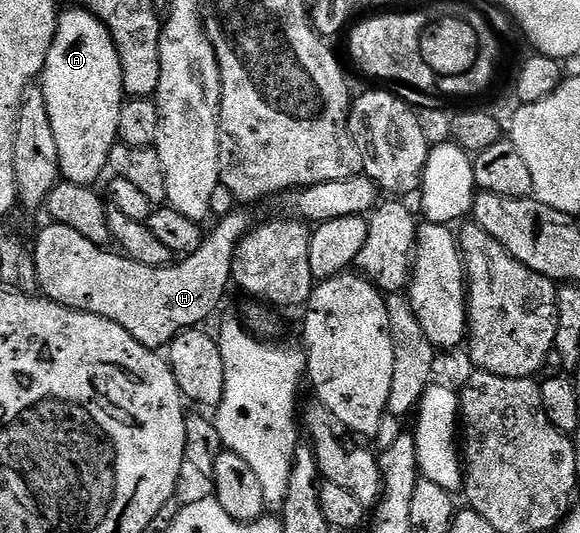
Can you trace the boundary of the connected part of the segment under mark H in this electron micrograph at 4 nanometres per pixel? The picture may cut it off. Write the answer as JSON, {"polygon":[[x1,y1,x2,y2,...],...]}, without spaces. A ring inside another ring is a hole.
{"polygon":[[232,209,228,215,222,216,212,231,203,236,203,243,192,255,172,261,165,267,141,265,128,259,126,255,115,249,98,247,89,237,81,237,77,229,69,229,69,225,48,222,48,227,33,242,35,264,37,265,37,281,39,291,46,298,60,303,62,307,71,307,74,311,84,311,105,317,125,329,141,345,152,349,166,348,174,335,182,331,190,331,203,325,203,322,219,307,219,302,227,295,227,286,232,286,231,266,239,242,243,240,253,220,246,215,246,210]]}

